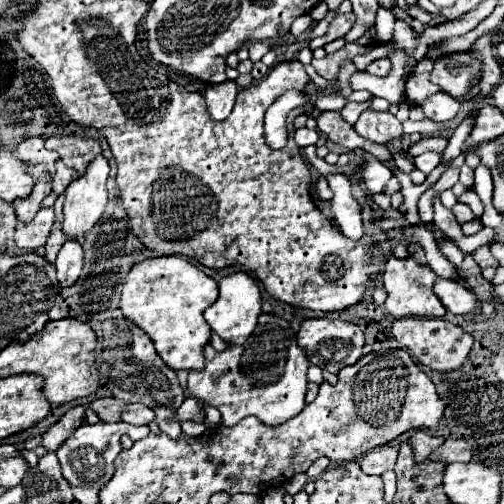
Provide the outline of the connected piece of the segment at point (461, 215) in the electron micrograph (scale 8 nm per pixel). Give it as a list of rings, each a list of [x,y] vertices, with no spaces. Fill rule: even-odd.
[[[455,203],[455,207],[453,207],[453,213],[455,213],[455,217],[457,217],[457,221],[459,223],[467,223],[467,221],[473,221],[475,219],[475,215],[473,215],[473,211],[465,205],[465,203]]]

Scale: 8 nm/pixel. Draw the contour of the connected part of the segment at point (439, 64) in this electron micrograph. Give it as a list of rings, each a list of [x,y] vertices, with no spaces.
[[[471,51],[451,53],[435,61],[431,81],[455,99],[465,97],[481,79],[481,61]]]

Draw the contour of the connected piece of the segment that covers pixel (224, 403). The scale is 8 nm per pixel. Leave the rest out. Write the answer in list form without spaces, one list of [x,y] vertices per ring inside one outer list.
[[[261,313],[257,329],[249,335],[249,341],[245,341],[245,345],[227,345],[227,349],[221,353],[215,351],[211,345],[205,345],[203,353],[205,367],[201,371],[189,371],[187,391],[191,393],[191,397],[203,401],[205,405],[217,407],[221,413],[221,425],[233,427],[247,415],[255,415],[265,425],[281,425],[283,421],[295,417],[303,409],[307,393],[309,359],[305,357],[305,349],[299,349],[295,333],[283,317]]]

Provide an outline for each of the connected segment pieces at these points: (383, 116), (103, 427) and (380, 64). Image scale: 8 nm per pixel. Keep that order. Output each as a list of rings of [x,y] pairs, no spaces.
[[[371,109],[361,113],[361,117],[355,123],[355,131],[363,139],[369,139],[373,143],[385,143],[393,137],[403,135],[401,121],[393,113],[389,113],[389,111],[377,113],[377,111],[371,111]]]
[[[99,421],[95,425],[81,425],[55,453],[59,457],[61,469],[63,469],[63,477],[71,483],[71,485],[91,485],[95,489],[101,489],[113,475],[115,471],[115,457],[121,453],[121,443],[119,437],[128,435],[134,442],[145,438],[150,433],[147,425],[134,426],[125,425],[123,421],[119,423],[105,423]]]
[[[377,59],[367,67],[367,73],[377,77],[387,77],[391,73],[391,61],[389,59]]]

